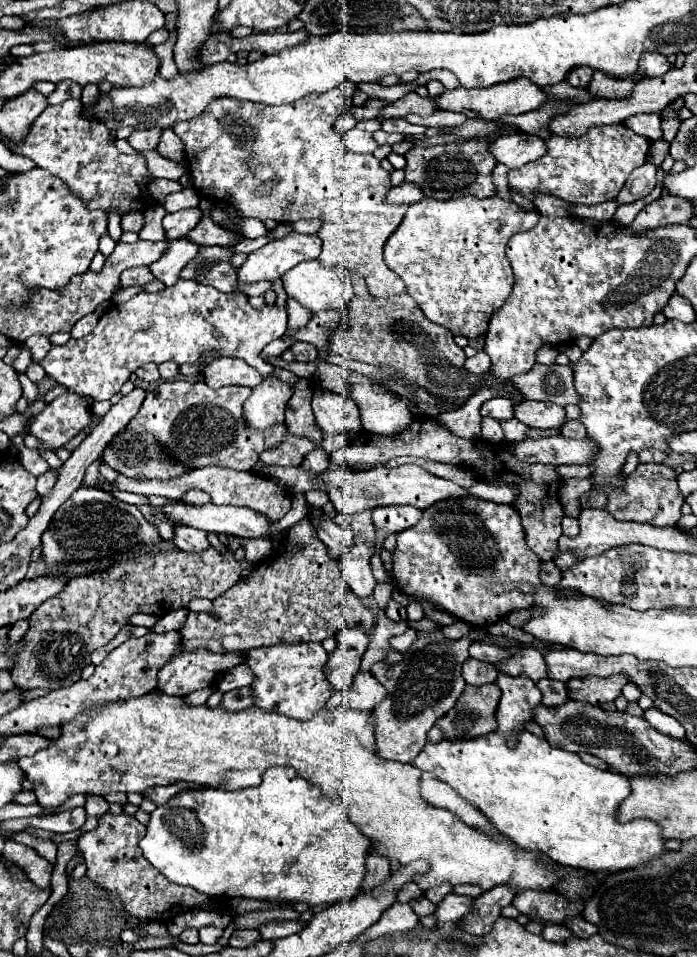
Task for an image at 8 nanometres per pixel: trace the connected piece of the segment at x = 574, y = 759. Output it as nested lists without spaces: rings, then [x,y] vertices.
[[[499,732],[473,740],[441,740],[437,744],[427,744],[413,766],[429,770],[439,780],[447,782],[463,798],[475,804],[509,840],[525,850],[539,850],[557,864],[587,872],[621,872],[653,862],[667,852],[661,824],[645,818],[625,824],[617,822],[619,804],[631,794],[629,778],[589,766],[581,762],[577,754],[553,748],[545,738],[537,738],[531,732],[521,732],[515,750],[507,748],[505,738]]]

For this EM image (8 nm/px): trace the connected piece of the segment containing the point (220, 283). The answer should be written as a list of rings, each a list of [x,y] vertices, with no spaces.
[[[205,246],[199,254],[183,268],[181,278],[191,278],[203,284],[209,284],[223,292],[233,292],[237,286],[235,268],[229,262],[231,248],[229,246]]]

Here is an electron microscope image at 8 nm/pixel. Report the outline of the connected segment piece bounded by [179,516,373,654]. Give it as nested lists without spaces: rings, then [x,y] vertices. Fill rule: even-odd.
[[[309,516],[291,526],[285,532],[285,540],[291,550],[255,564],[245,580],[239,580],[229,592],[213,600],[213,612],[187,612],[183,628],[179,628],[183,652],[203,648],[223,654],[281,642],[323,642],[347,626],[363,632],[373,626],[373,614],[353,596],[341,576],[341,566],[327,556],[325,544],[315,536]]]

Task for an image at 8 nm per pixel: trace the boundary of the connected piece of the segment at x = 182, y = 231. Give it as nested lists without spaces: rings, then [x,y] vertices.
[[[189,208],[189,210],[179,210],[173,214],[167,214],[163,218],[163,228],[165,228],[165,238],[175,240],[187,236],[189,230],[193,230],[199,220],[201,220],[201,210],[199,208]]]

